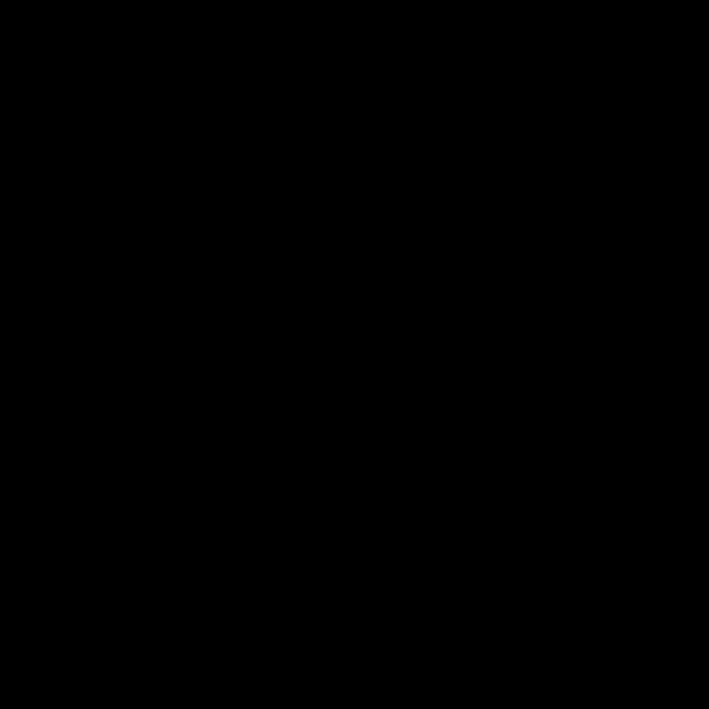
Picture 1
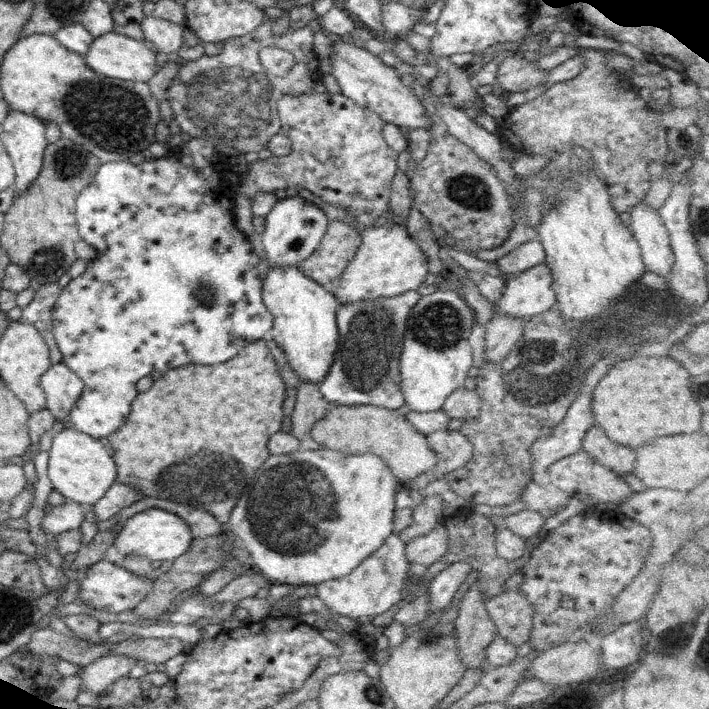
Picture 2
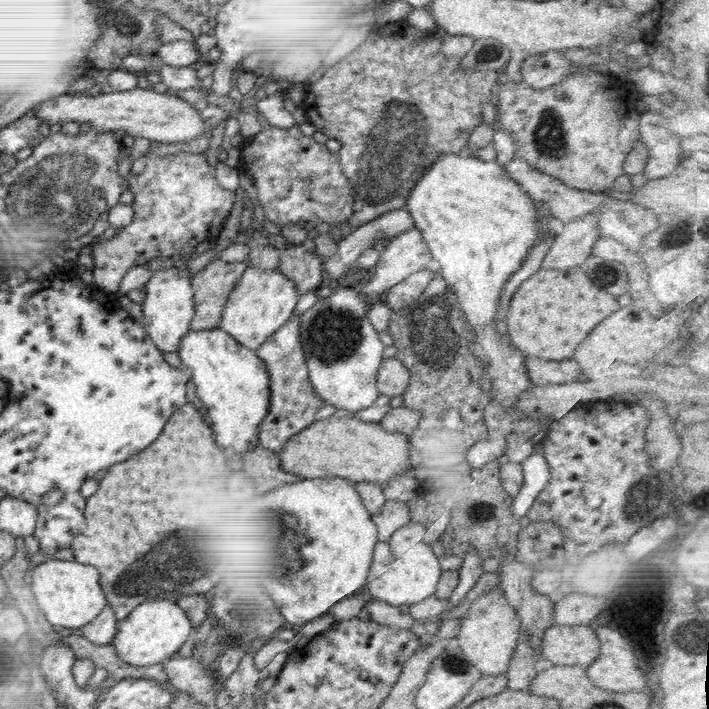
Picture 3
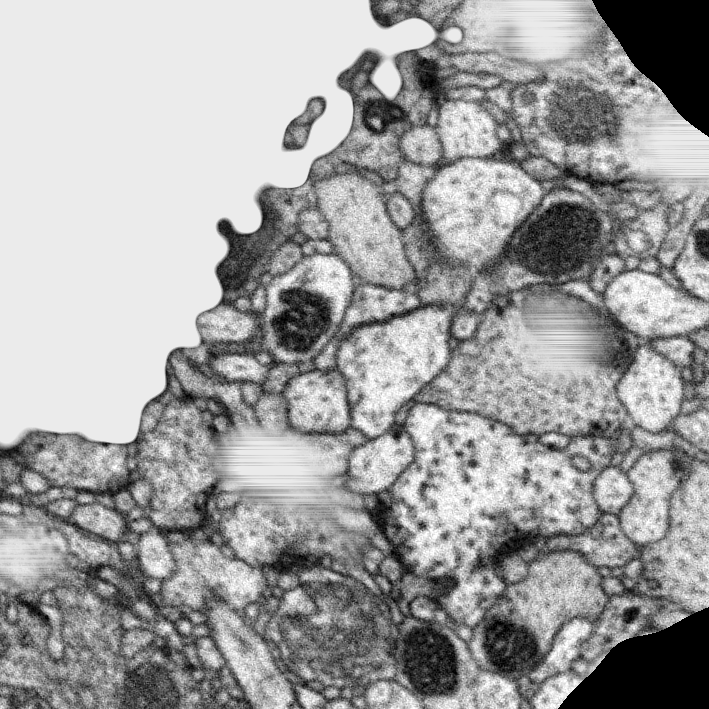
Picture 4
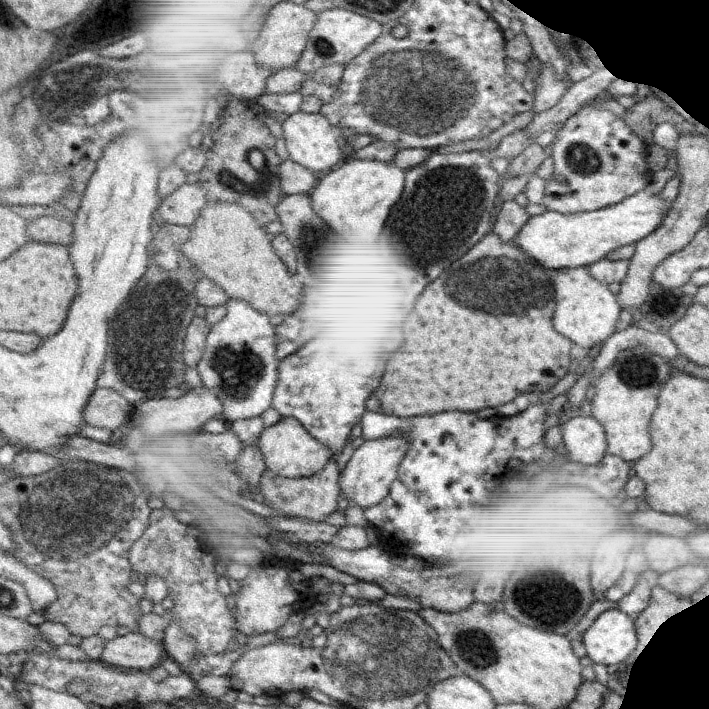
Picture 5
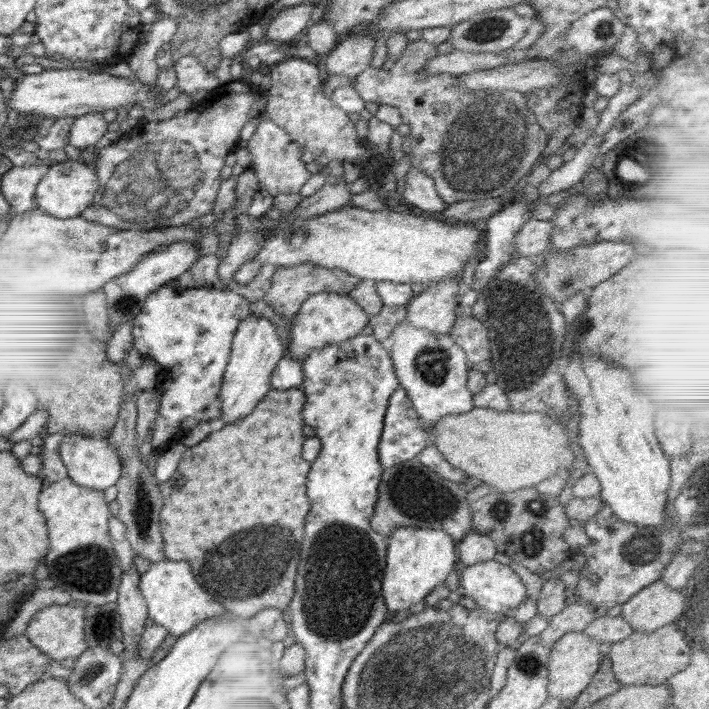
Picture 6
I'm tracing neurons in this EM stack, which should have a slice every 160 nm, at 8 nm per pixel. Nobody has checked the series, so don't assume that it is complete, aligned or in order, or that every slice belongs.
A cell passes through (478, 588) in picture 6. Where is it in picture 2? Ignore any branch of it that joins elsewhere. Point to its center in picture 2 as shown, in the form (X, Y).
(376, 586)

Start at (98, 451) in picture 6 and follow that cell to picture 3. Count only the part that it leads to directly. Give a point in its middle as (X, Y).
(14, 517)

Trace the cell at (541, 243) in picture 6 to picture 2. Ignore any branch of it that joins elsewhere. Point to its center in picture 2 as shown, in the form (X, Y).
(503, 332)

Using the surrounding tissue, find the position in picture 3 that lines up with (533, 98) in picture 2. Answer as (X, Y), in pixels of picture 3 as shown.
(332, 71)

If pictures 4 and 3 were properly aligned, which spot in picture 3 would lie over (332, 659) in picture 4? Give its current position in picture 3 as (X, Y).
(39, 181)

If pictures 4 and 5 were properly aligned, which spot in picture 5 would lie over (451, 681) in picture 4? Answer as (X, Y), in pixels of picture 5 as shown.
(511, 665)

